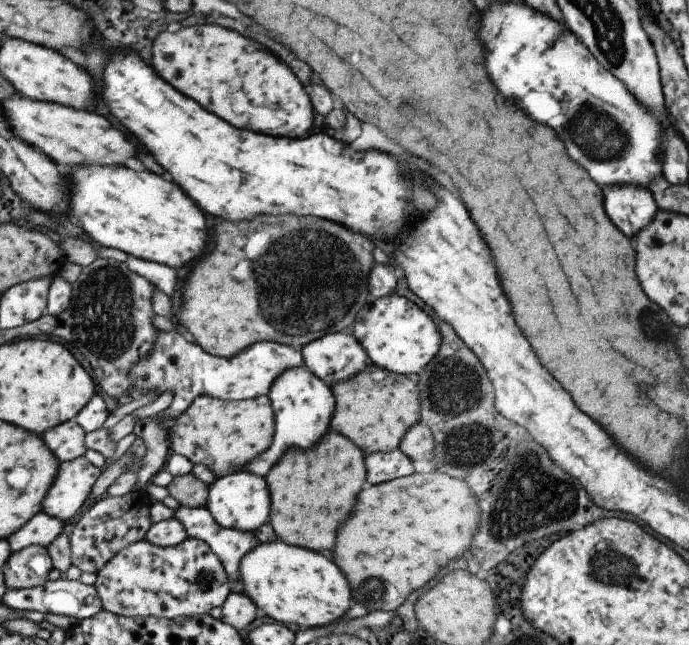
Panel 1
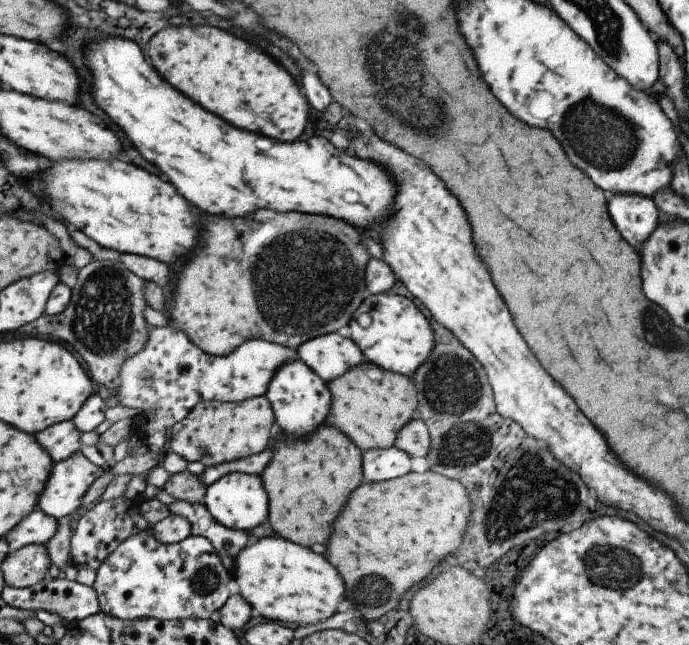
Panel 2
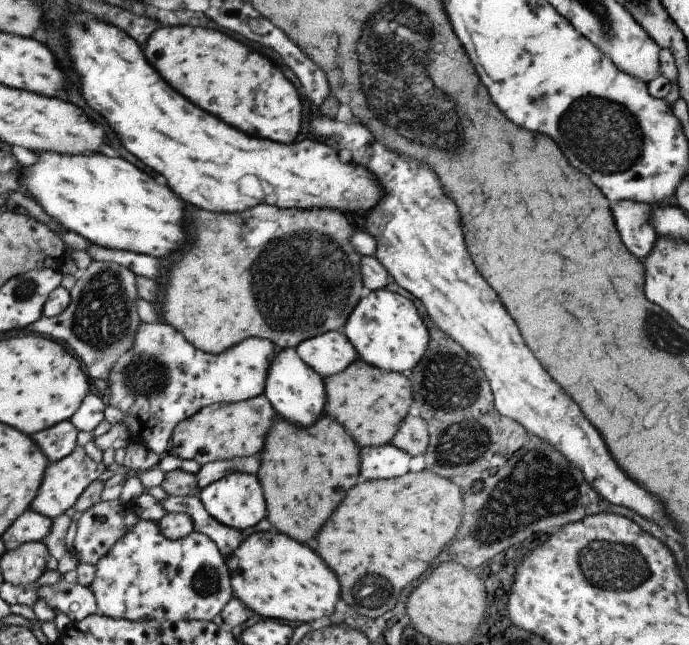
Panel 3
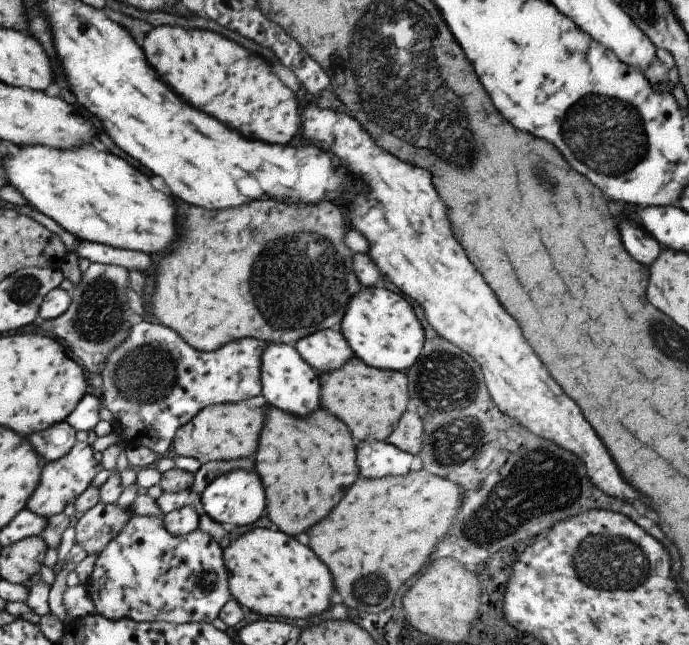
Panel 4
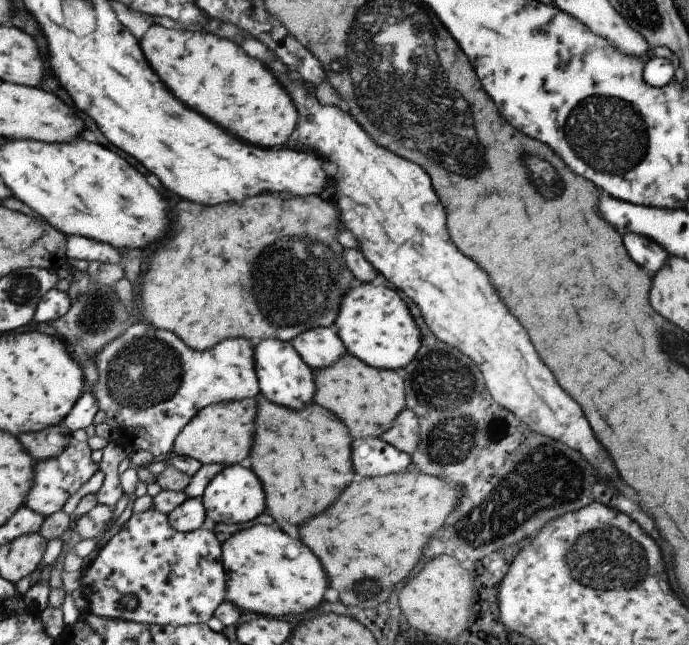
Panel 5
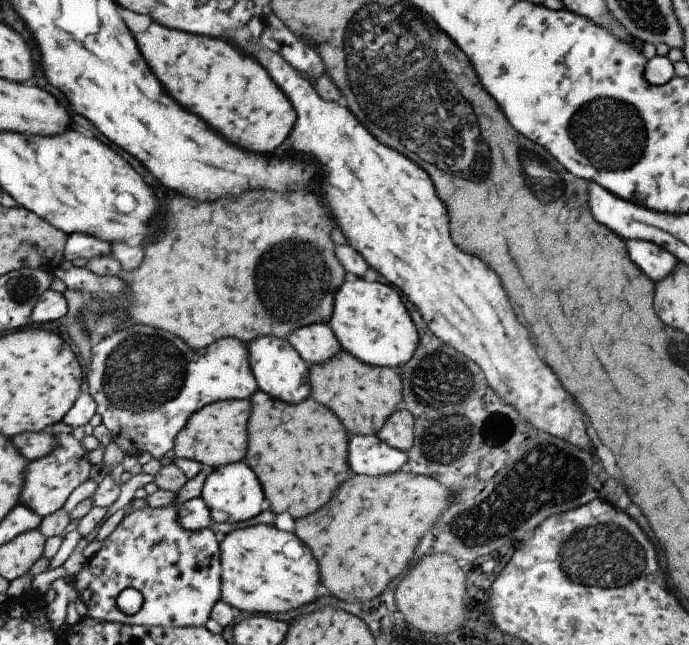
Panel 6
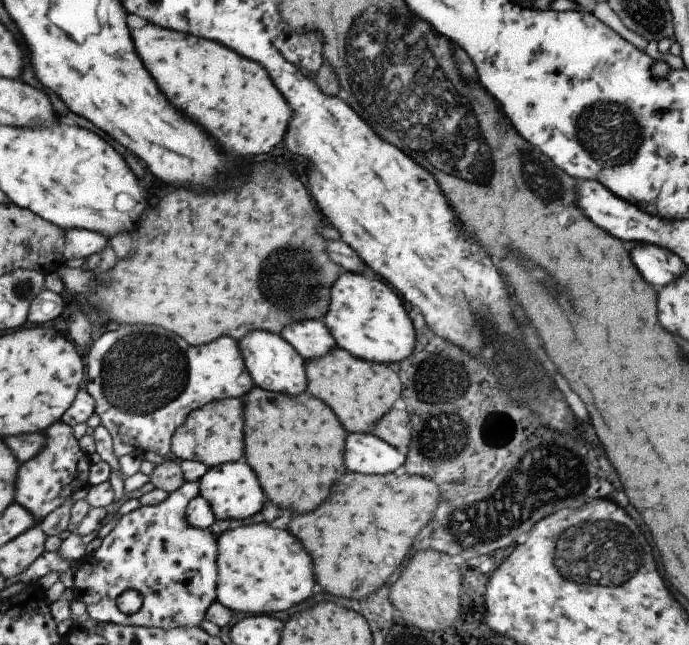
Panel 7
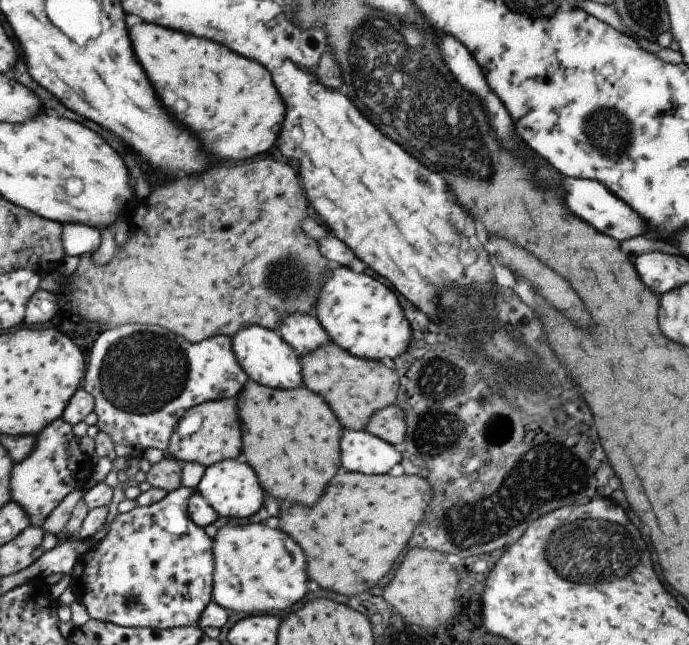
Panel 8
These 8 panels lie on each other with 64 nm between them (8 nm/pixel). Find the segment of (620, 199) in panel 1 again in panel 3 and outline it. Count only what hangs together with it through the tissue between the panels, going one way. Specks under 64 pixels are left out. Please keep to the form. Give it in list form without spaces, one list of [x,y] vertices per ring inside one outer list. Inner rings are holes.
[[[621,200],[610,204],[609,207],[621,242],[635,258],[642,261],[655,242],[656,234],[649,222],[653,206],[643,202]]]

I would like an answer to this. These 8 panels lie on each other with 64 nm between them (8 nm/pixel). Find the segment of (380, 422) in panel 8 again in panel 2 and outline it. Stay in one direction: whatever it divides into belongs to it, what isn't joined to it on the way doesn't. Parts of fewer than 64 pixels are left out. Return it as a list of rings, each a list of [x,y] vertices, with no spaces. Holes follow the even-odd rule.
[[[417,418],[407,422],[397,432],[393,447],[405,452],[410,459],[426,457],[429,452],[429,434],[425,423]]]

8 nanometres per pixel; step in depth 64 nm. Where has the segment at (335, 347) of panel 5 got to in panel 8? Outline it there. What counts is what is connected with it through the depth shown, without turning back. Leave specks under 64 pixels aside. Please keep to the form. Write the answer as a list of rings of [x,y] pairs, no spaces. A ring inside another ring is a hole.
[[[285,314],[277,324],[278,334],[300,356],[311,354],[330,341],[313,314]]]

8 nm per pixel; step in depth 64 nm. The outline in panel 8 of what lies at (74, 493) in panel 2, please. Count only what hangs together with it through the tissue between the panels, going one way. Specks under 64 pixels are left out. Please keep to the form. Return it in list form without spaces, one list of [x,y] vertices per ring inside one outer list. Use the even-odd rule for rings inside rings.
[[[61,417],[56,418],[35,435],[35,444],[29,456],[13,463],[9,478],[10,500],[21,506],[31,525],[43,526],[47,515],[69,492],[85,489],[90,477],[83,469],[85,460],[87,455],[81,452],[79,439],[73,435],[71,426],[65,424]]]

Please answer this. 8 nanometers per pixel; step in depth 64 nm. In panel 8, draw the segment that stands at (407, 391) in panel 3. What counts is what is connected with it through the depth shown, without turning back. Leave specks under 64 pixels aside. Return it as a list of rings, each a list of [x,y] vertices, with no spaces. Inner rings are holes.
[[[331,341],[327,342],[325,346],[319,346],[311,354],[300,356],[299,366],[301,366],[302,384],[307,387],[307,390],[318,394],[325,400],[343,429],[365,431],[369,417],[372,417],[377,410],[381,410],[381,408],[385,408],[395,401],[395,394],[397,394],[397,376],[395,376],[393,370],[389,372],[389,368],[383,366],[381,362],[353,356]]]

